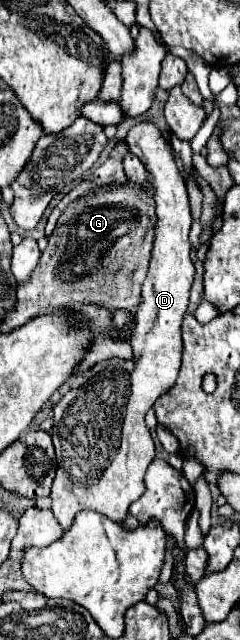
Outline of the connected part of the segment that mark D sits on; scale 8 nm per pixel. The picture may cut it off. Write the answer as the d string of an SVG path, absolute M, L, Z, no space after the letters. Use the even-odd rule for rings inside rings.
M144 121L144 123L134 125L128 131L126 145L146 165L146 169L152 175L158 225L156 225L156 237L154 237L154 249L152 249L148 275L146 275L144 287L142 287L142 303L136 311L136 327L130 335L130 343L132 343L132 351L134 351L132 359L120 361L118 365L108 365L98 375L94 375L90 381L86 381L82 387L70 389L54 405L54 417L52 417L54 425L50 429L50 435L52 435L54 447L56 447L58 471L56 471L56 479L54 479L50 497L52 497L52 511L64 529L70 529L76 513L80 513L84 509L92 509L96 513L102 513L102 515L110 517L112 521L122 521L128 513L130 503L134 503L144 493L144 473L146 473L150 461L154 459L154 441L152 441L150 429L144 423L144 415L154 405L154 401L174 385L178 371L180 371L180 361L182 361L180 327L182 327L182 319L186 315L191 285L195 277L195 267L190 258L189 235L192 213L190 213L188 193L186 193L182 177L176 169L172 147L164 141L160 129L154 123Z

